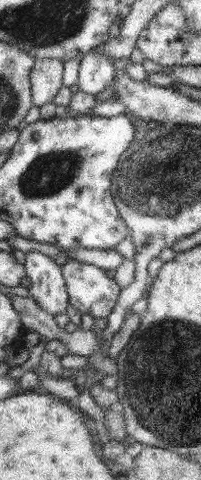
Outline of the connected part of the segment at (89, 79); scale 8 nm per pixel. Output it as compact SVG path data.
M95 49L83 55L76 80L78 91L94 96L109 86L117 70L113 68L112 61Z

